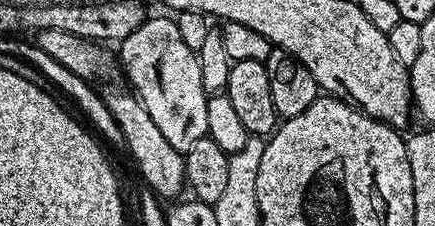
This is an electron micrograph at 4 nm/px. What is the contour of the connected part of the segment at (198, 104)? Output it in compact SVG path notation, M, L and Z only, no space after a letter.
M145 18L144 24L134 29L130 37L119 40L118 47L118 63L124 66L132 82L131 90L143 101L146 113L150 113L154 125L158 125L162 137L166 137L166 141L181 153L188 151L194 141L205 138L208 133L206 105L209 94L202 85L197 52L182 41L175 18Z

